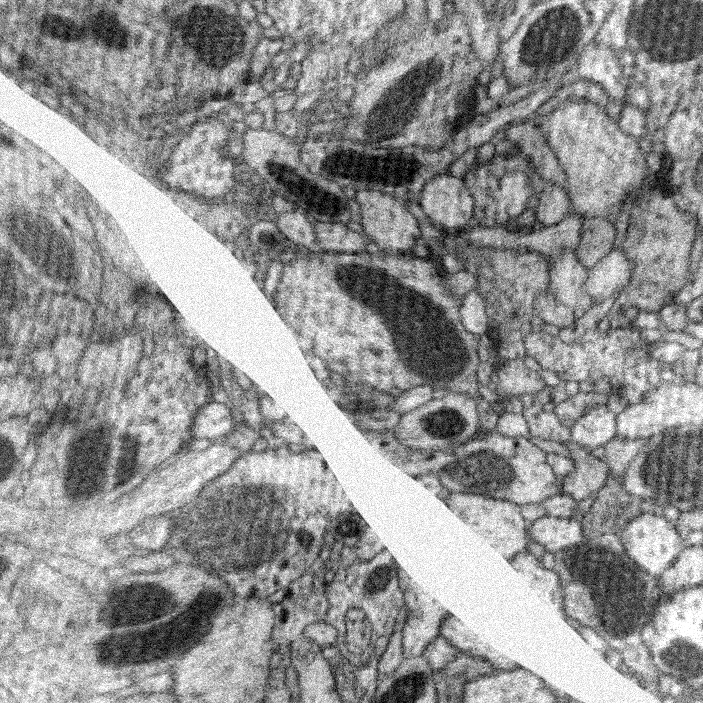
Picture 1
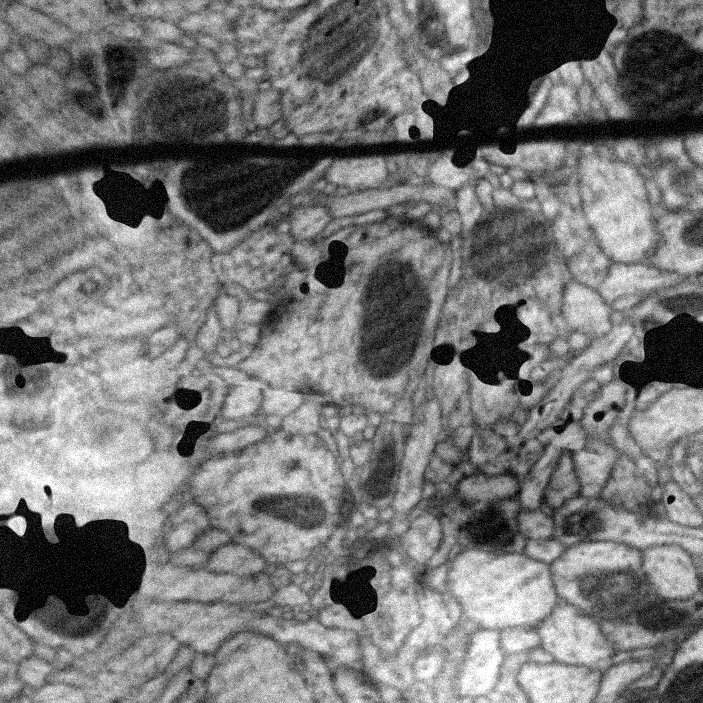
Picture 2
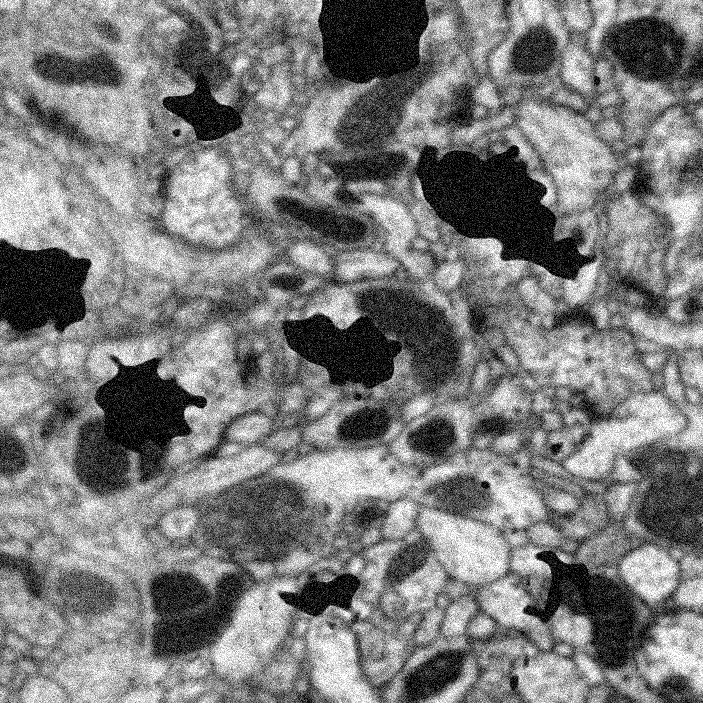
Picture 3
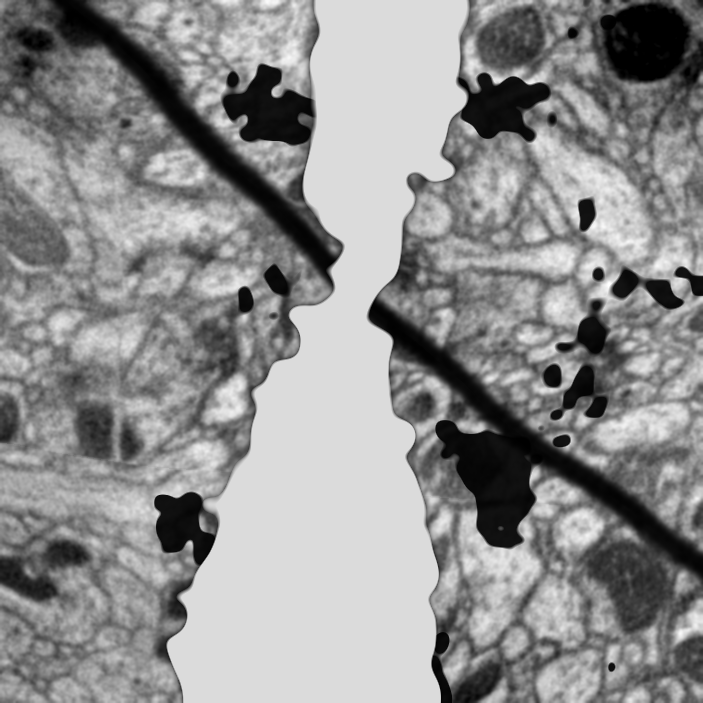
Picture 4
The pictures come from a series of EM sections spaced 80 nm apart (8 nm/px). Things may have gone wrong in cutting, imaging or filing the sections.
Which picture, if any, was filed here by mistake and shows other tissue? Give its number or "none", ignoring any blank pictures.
none

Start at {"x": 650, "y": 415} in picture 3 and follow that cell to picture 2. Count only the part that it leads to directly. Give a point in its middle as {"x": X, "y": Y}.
{"x": 685, "y": 411}

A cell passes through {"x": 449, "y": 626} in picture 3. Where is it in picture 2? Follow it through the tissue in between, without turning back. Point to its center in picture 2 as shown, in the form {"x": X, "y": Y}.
{"x": 502, "y": 591}

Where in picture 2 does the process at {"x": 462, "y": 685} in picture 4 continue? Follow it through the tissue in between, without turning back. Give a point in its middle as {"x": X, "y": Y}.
{"x": 480, "y": 677}

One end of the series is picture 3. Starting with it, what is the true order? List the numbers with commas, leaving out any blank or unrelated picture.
3, 1, 4, 2

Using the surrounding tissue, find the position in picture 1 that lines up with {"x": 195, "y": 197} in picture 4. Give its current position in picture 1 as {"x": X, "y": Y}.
{"x": 204, "y": 199}

